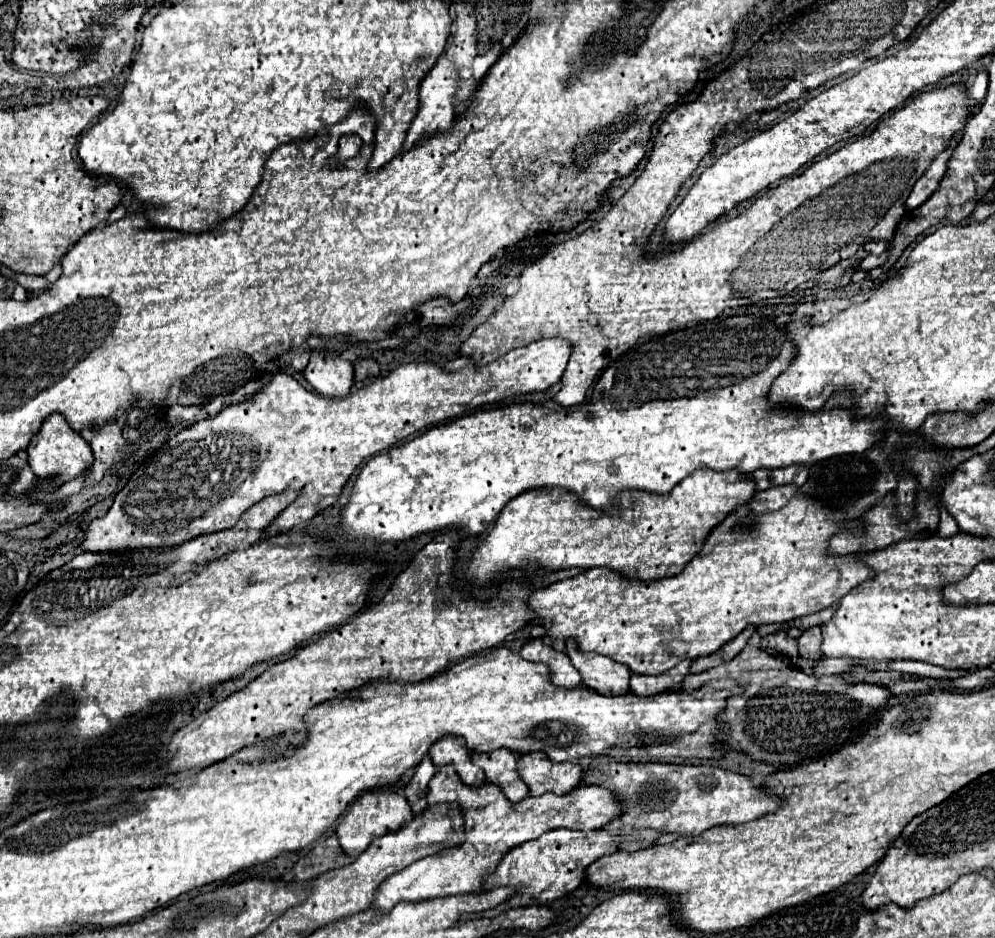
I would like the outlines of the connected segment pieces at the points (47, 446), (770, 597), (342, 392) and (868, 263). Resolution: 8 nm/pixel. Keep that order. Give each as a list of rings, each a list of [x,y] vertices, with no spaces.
[[[53,413],[43,421],[39,433],[27,447],[27,455],[31,471],[39,479],[51,479],[51,483],[55,483],[57,487],[71,479],[77,479],[79,475],[83,475],[93,467],[93,451],[89,443],[79,433],[75,433],[65,421],[65,417],[61,417],[59,413]]]
[[[795,485],[769,487],[757,491],[751,501],[731,511],[705,539],[701,551],[675,575],[655,583],[629,581],[609,569],[589,569],[577,577],[557,581],[535,591],[527,605],[541,619],[551,641],[575,641],[579,651],[593,651],[625,663],[633,673],[661,675],[683,659],[697,659],[719,651],[727,641],[735,639],[747,625],[785,623],[797,617],[811,615],[829,607],[847,595],[857,583],[873,577],[871,569],[857,555],[839,559],[827,557],[829,539],[845,527],[857,527],[861,519],[845,521],[817,509],[813,501],[805,501]]]
[[[313,351],[303,375],[317,393],[325,397],[347,397],[353,387],[355,369],[341,357],[325,357]]]
[[[884,252],[880,256],[876,256],[874,254],[869,254],[864,260],[862,260],[859,265],[857,265],[857,271],[859,270],[867,270],[870,271],[871,269],[883,266],[887,259],[888,259],[889,253]]]

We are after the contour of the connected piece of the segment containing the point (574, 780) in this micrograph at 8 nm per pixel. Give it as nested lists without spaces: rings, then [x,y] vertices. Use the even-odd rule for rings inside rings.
[[[545,753],[519,755],[517,769],[529,787],[529,795],[543,795],[547,791],[565,795],[571,793],[583,779],[579,763],[551,763]]]

